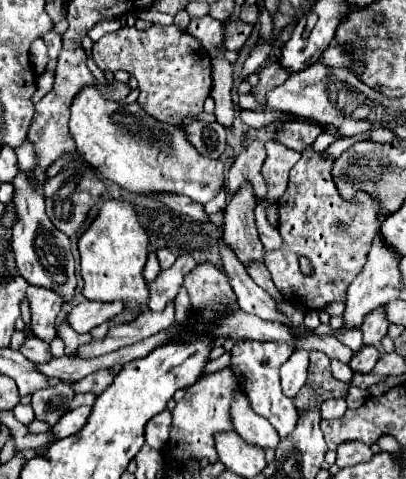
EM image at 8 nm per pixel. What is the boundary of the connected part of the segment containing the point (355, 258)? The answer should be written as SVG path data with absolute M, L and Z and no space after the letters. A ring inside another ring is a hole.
M306 148L302 152L302 158L296 162L296 166L290 170L290 182L284 196L278 200L278 232L282 236L284 246L280 250L266 252L266 266L272 274L272 280L276 288L284 294L284 300L294 304L296 308L312 308L322 310L330 302L346 300L346 288L350 282L360 274L364 268L364 262L368 258L368 250L372 248L372 238L376 236L378 226L378 214L372 198L366 192L358 192L356 202L346 202L340 198L334 182L332 182L332 160L324 160L322 154L312 152L312 148ZM306 256L312 266L314 274L304 276L298 268L298 258Z

